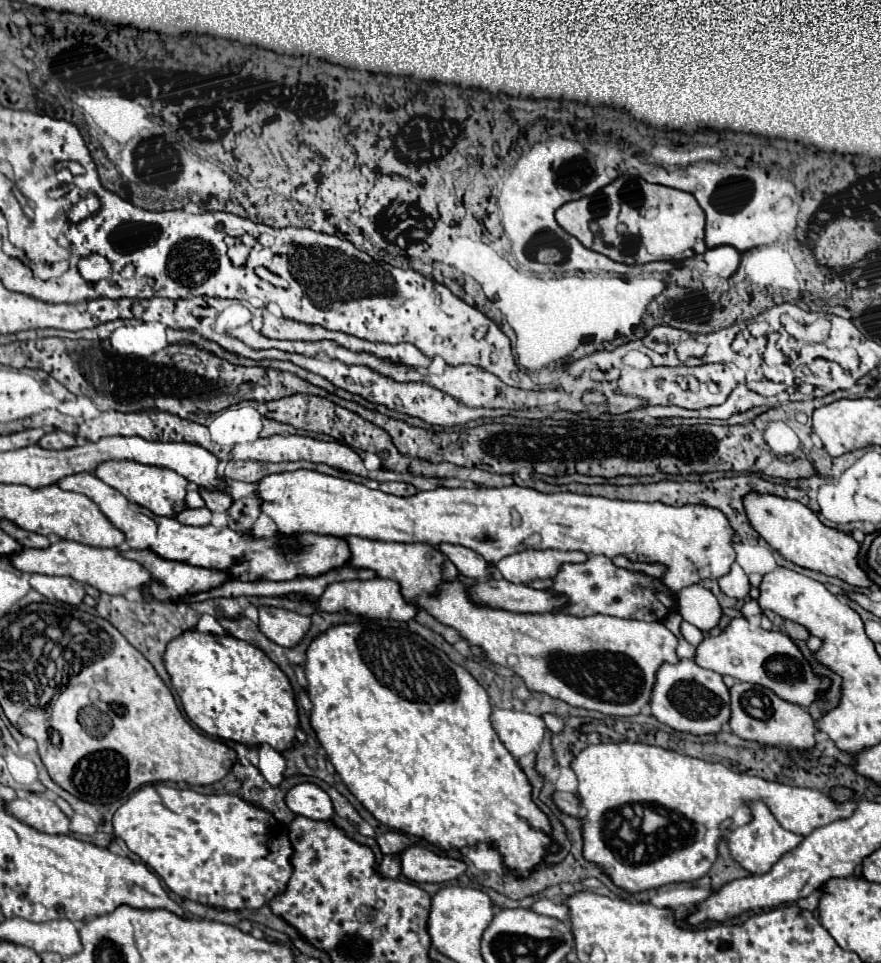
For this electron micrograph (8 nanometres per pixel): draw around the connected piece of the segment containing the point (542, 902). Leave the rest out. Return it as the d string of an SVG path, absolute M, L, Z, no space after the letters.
M537 899L531 909L539 915L547 915L547 917L555 917L555 919L569 919L569 911L567 907L559 901L559 899Z

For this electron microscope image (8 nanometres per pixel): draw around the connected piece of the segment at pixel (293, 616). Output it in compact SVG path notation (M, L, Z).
M259 607L259 631L281 647L295 647L309 631L311 619L289 609Z

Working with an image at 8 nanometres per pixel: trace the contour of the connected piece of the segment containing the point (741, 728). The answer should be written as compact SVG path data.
M737 681L731 689L731 719L729 727L735 735L749 739L749 741L759 741L765 745L777 745L777 747L795 747L795 749L809 749L815 743L815 723L811 715L801 709L799 705L787 703L779 699L773 691L753 685L753 683L743 683Z

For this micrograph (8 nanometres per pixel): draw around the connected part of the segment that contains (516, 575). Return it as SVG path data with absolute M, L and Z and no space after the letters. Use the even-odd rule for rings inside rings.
M525 549L497 563L499 573L511 583L531 583L533 579L555 577L565 563L585 563L589 557L581 551L535 551Z

